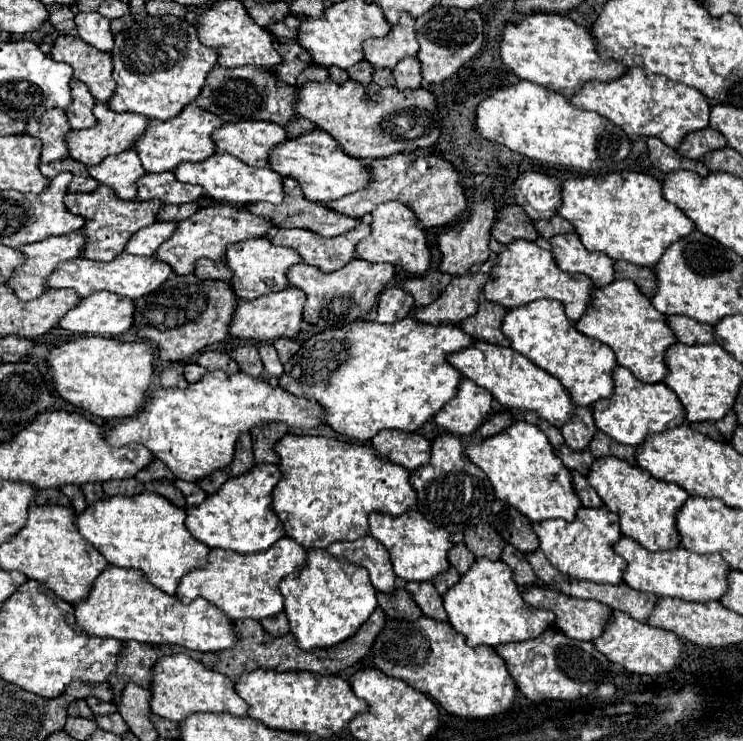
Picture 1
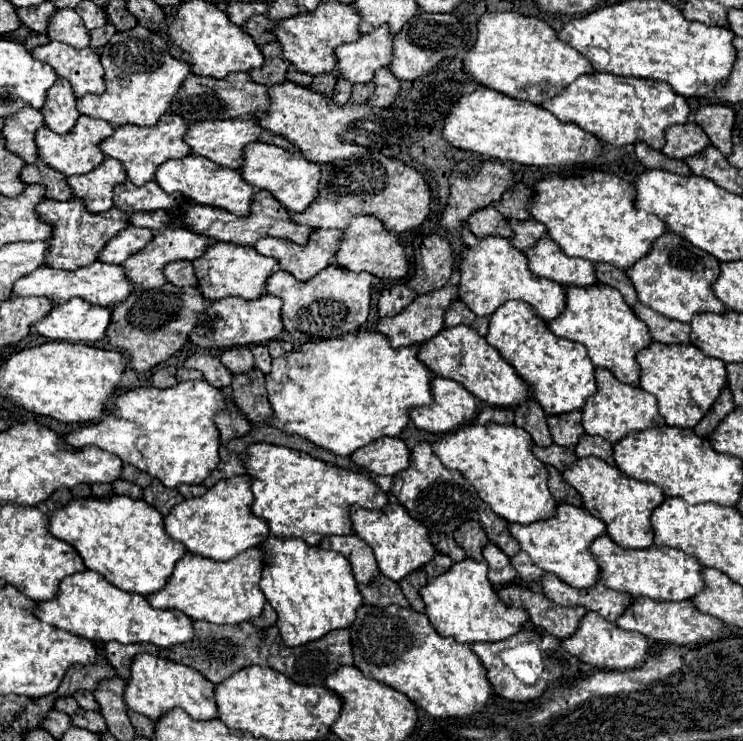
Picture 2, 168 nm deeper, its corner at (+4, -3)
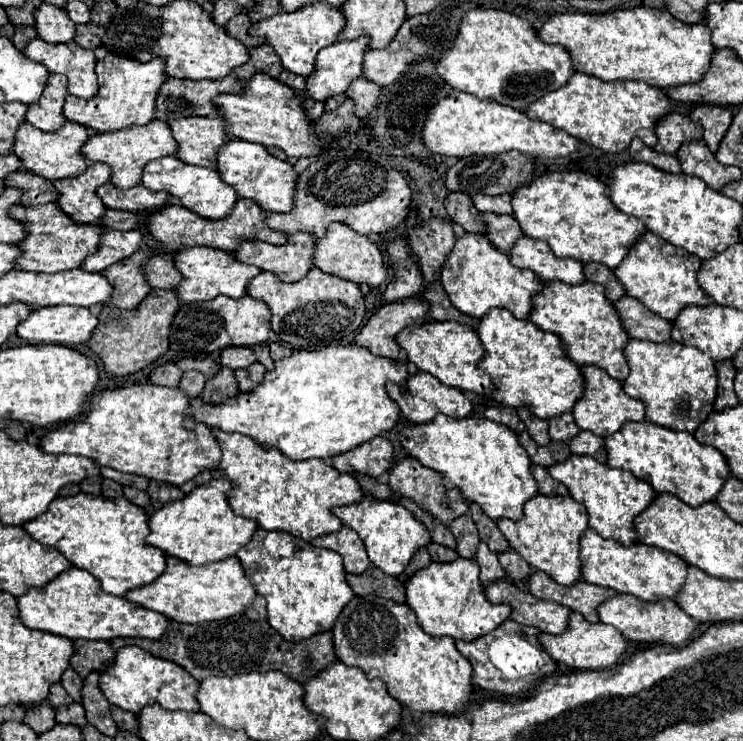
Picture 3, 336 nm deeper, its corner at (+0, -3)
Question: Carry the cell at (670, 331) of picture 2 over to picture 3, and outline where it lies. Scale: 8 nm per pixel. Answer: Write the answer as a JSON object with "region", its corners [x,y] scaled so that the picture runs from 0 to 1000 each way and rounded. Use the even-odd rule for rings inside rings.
{"region":[[[840,399],[837,405],[826,408],[829,418],[840,429],[840,443],[848,451],[848,456],[859,459],[875,459],[875,462],[904,462],[904,435],[894,432],[891,426],[883,426],[880,421],[872,421],[861,405],[851,405],[848,399]]]}

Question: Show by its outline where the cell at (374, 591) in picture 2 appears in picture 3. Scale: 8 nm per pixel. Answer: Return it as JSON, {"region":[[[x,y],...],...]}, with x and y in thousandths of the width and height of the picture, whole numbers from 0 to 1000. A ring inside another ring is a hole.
{"region":[[[503,764],[482,777],[468,775],[468,788],[479,804],[506,802],[511,807],[525,807],[530,812],[546,812],[544,788],[536,780],[528,780]]]}

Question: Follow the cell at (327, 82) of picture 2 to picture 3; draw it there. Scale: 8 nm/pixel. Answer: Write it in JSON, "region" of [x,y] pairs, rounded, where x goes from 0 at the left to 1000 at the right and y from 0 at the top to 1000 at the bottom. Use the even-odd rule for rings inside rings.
{"region":[[[409,135],[406,140],[409,140],[417,162],[428,162],[436,154],[436,138],[431,138],[431,135]]]}

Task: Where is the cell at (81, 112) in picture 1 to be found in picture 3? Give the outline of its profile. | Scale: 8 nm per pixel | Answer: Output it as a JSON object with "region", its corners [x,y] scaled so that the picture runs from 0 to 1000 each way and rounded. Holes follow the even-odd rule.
{"region":[[[67,100],[57,132],[48,140],[40,140],[35,162],[59,178],[73,178],[75,173],[83,173],[89,165],[83,151],[89,130],[92,108],[83,100]]]}

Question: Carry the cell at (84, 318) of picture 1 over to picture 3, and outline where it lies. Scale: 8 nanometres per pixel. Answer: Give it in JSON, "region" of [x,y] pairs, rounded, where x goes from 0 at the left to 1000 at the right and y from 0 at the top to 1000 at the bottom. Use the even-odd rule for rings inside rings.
{"region":[[[75,413],[48,416],[24,440],[24,453],[38,464],[110,464],[118,462],[132,429],[118,416]]]}

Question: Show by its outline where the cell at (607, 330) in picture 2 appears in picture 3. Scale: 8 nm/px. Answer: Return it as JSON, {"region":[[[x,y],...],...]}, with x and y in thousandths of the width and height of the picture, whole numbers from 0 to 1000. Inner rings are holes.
{"region":[[[754,378],[735,381],[732,394],[721,399],[719,418],[713,432],[735,448],[746,448],[756,456],[756,464],[764,480],[781,494],[808,494],[824,510],[843,513],[845,510],[845,489],[840,480],[840,467],[845,464],[848,453],[837,440],[837,429],[829,421],[826,410],[816,402],[816,389],[799,381],[783,381],[778,386],[756,383]]]}

